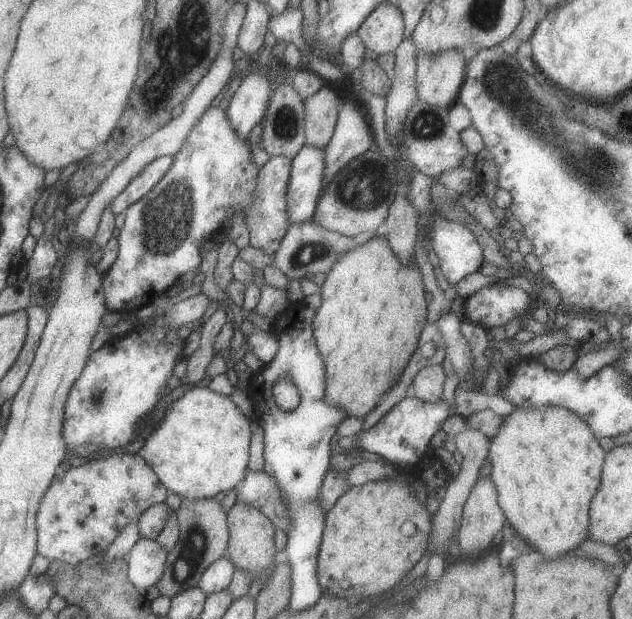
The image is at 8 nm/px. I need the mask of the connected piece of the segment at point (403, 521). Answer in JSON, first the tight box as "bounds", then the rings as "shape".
{"bounds":[317,481,432,603],"shape":[[[370,481],[350,487],[325,514],[317,560],[317,579],[323,593],[366,603],[392,590],[425,554],[432,521],[408,482]]]}

